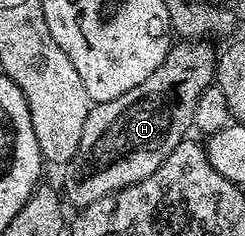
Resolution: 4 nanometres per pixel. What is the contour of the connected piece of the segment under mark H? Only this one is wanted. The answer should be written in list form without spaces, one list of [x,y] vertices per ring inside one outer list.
[[[181,39],[174,44],[169,50],[167,59],[163,59],[163,63],[159,63],[159,67],[155,67],[155,71],[151,71],[151,75],[147,75],[147,79],[143,79],[143,83],[139,83],[139,87],[131,87],[131,91],[127,91],[127,95],[119,95],[119,99],[111,99],[107,103],[96,103],[90,108],[87,115],[87,123],[83,123],[83,139],[79,139],[79,147],[75,151],[75,155],[70,159],[69,164],[64,166],[65,173],[65,189],[63,188],[63,197],[70,206],[77,205],[78,210],[86,209],[91,203],[95,203],[99,199],[103,199],[107,195],[111,195],[120,189],[131,187],[135,183],[139,183],[143,179],[147,179],[147,175],[151,175],[159,167],[159,163],[163,163],[163,159],[167,159],[167,155],[171,155],[171,151],[175,151],[175,147],[179,147],[179,143],[186,140],[188,129],[194,128],[193,116],[195,115],[195,103],[199,103],[199,95],[203,95],[203,91],[209,85],[214,84],[215,74],[217,72],[218,50],[209,46],[210,42],[205,39]]]

